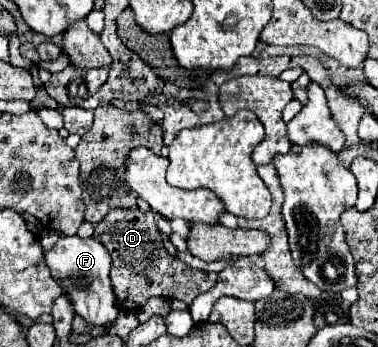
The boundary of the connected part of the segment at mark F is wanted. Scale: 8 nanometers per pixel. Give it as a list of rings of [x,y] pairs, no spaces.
[[[61,236],[51,250],[45,250],[43,258],[45,258],[45,266],[51,270],[51,276],[59,280],[63,292],[69,296],[75,314],[85,318],[85,322],[103,326],[105,322],[113,322],[119,316],[119,308],[109,280],[111,258],[99,240]]]

